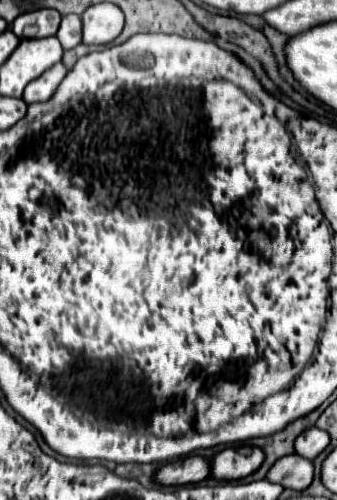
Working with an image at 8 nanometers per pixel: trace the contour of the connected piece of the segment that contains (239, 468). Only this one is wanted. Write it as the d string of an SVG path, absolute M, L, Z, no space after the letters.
M239 446L239 448L227 448L211 458L209 476L217 480L239 480L249 474L253 474L265 454L255 446Z

